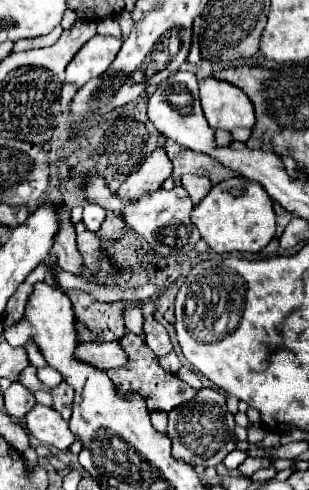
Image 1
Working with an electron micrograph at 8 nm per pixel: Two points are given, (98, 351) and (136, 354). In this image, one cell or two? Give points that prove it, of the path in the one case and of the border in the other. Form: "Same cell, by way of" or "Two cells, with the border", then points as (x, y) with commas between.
Two cells, with the border (106, 371), (111, 368), (124, 366), (127, 361), (127, 354), (120, 347), (119, 341)

